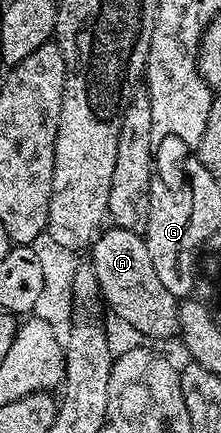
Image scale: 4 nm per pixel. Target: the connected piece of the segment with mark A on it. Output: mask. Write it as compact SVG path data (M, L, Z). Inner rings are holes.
M109 226L98 235L91 245L93 261L91 267L93 273L97 275L97 281L101 286L101 297L104 303L122 320L125 324L130 324L137 332L142 332L145 336L150 336L153 340L165 340L168 336L176 337L179 332L179 300L163 286L155 266L151 266L151 254L147 254L147 246L142 233L123 230L116 226Z

